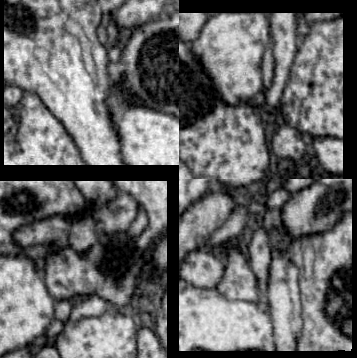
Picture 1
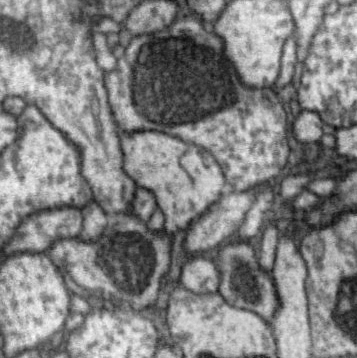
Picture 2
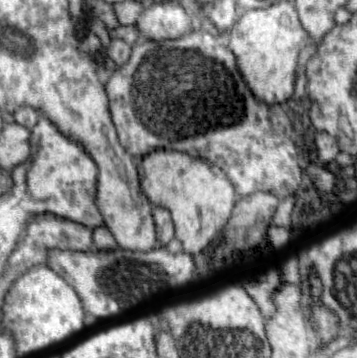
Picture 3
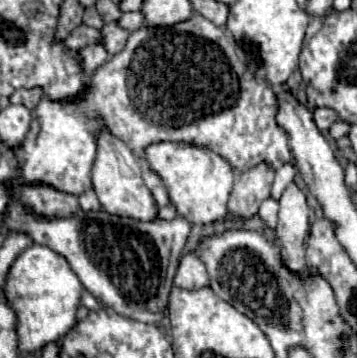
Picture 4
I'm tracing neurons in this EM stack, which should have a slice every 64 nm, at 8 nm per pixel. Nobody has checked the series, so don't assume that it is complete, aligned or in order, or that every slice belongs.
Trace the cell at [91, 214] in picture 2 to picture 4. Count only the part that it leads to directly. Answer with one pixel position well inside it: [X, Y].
[89, 202]

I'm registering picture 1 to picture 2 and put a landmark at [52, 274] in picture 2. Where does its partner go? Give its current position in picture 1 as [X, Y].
[40, 275]

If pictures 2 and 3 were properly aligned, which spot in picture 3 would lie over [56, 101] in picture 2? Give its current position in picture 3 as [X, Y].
[62, 115]

